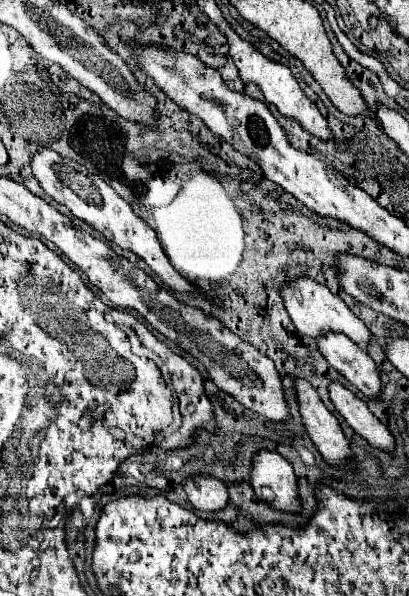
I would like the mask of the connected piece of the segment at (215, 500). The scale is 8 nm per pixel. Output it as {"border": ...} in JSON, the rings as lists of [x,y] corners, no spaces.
{"border":[[[196,476],[192,482],[184,482],[184,490],[200,512],[218,512],[228,504],[228,486],[216,478]]]}

